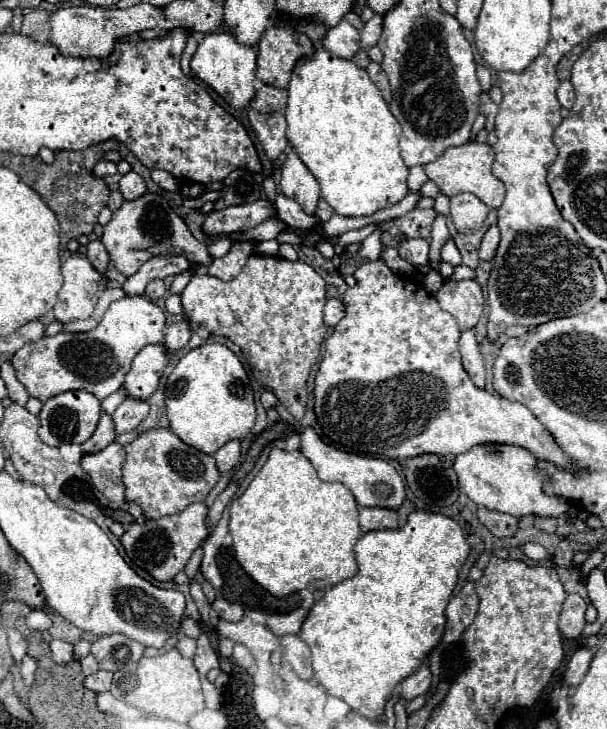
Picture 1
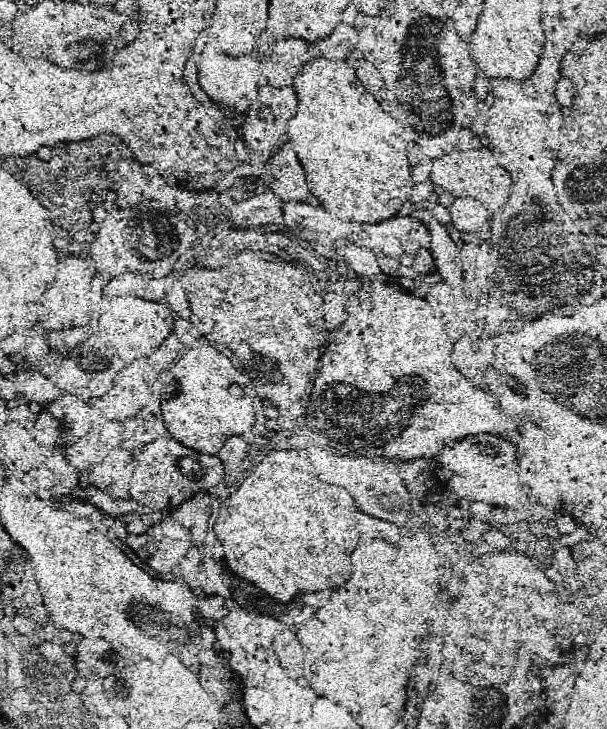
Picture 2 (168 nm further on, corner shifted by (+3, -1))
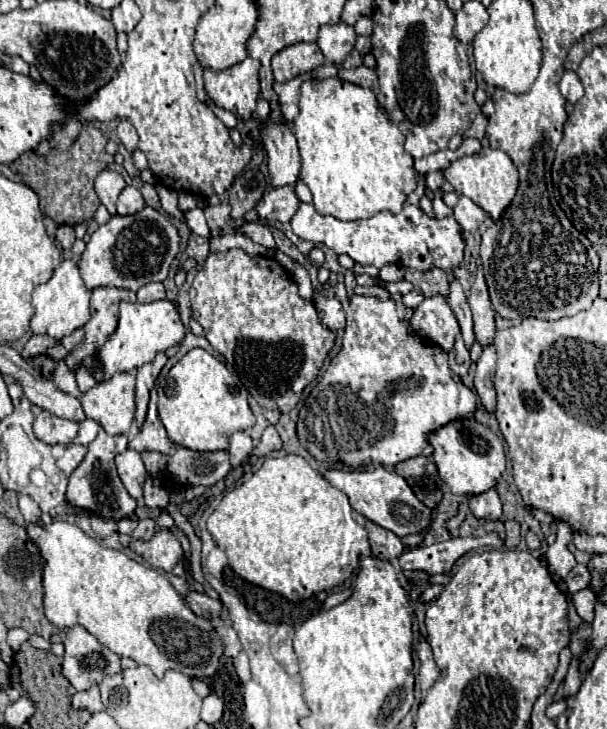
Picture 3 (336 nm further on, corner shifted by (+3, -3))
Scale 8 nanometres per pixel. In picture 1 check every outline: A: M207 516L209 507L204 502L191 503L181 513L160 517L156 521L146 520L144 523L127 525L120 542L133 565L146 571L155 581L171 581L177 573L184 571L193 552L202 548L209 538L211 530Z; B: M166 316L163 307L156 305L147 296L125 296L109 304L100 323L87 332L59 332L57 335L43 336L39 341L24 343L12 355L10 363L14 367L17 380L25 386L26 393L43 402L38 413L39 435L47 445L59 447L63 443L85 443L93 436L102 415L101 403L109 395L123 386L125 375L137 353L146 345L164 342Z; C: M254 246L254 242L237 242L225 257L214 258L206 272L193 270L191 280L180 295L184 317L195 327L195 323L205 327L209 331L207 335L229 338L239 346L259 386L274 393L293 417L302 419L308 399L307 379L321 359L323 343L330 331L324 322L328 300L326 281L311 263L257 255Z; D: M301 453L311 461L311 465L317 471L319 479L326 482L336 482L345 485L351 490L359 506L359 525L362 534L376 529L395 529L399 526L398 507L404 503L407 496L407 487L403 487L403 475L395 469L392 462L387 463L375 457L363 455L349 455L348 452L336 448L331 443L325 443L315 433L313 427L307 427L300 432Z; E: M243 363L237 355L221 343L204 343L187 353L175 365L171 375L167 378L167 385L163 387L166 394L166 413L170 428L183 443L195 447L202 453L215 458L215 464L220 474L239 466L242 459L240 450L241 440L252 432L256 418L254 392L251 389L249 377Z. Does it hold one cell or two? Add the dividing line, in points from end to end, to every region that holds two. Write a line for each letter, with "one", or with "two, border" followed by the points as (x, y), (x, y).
A: one
B: two, border (101, 400), (92, 392), (76, 389), (59, 392), (49, 396), (43, 402)
C: two, border (253, 254), (246, 260), (238, 273), (228, 281), (221, 280), (217, 276), (206, 272)
D: two, border (359, 507), (361, 505), (387, 506), (396, 510)
E: two, border (240, 440), (233, 439), (225, 442), (211, 455)

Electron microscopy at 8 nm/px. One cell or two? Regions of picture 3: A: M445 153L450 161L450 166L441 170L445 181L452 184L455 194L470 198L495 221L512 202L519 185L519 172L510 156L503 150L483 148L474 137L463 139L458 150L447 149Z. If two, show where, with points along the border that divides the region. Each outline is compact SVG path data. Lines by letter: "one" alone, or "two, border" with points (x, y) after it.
A: two, border (483, 148), (475, 153), (457, 157), (450, 163)

